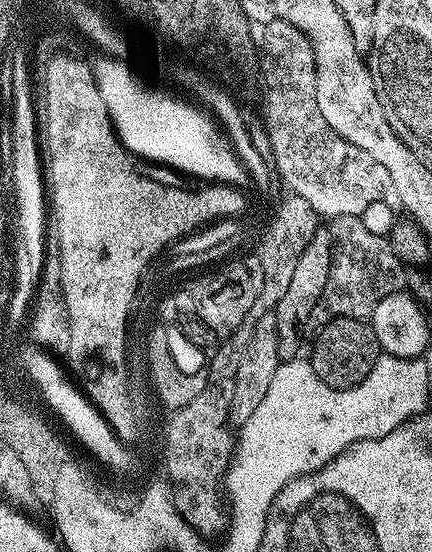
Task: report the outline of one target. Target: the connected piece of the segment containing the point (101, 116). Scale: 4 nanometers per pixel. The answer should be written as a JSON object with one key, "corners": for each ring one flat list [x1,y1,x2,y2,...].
{"corners":[[76,58,73,62,61,62,52,67,51,72,45,73,45,134,47,135,47,153,45,155,45,180,49,185,49,212,53,217,53,236,59,246,59,265,61,266,61,282,63,283,63,301,67,307,67,317,69,318,69,338,75,344,75,373,74,379,82,393,92,402,95,409,101,412,105,422,111,427,112,431,121,430,125,433,134,431,136,415,131,408,132,403,127,399,124,392,114,388,123,375,123,361,126,356,126,350,129,347,127,341,127,328,129,332,129,322,127,326,127,300,135,296,135,291,141,288,141,281,148,271,147,263,158,254,162,248,170,249,176,241,188,236,191,233,198,232,206,225,214,224,221,218,225,218,235,211,241,210,246,213,249,205,245,197,239,193,240,189,235,186,228,186,222,182,212,183,210,186,199,186,203,188,187,188,180,186,178,188,166,188,156,182,150,181,147,177,142,177,135,169,135,160,132,153,128,152,125,145,119,140,119,134,115,131,115,126,111,122,111,116,107,113,105,102,101,98,101,90,97,90,95,85,95,75,91,72,90,63,83,58]]}

